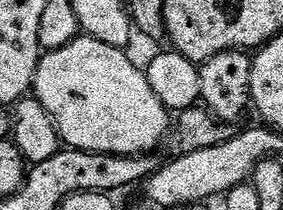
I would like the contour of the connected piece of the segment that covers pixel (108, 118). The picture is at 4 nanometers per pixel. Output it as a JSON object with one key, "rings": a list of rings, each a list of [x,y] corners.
{"rings":[[[83,34],[77,36],[74,42],[70,42],[66,46],[62,46],[53,52],[44,52],[40,57],[40,65],[36,71],[36,82],[34,85],[34,96],[42,102],[42,106],[50,114],[50,118],[56,123],[56,128],[60,132],[61,141],[67,147],[77,148],[83,152],[105,152],[106,154],[114,154],[115,156],[143,156],[145,152],[155,152],[164,142],[164,137],[170,131],[170,113],[168,107],[161,102],[158,94],[154,94],[154,90],[150,90],[150,82],[147,75],[143,71],[136,69],[136,64],[132,60],[128,60],[129,53],[123,48],[115,48],[114,46],[106,46],[106,42],[98,42],[93,36],[85,36]]]}

